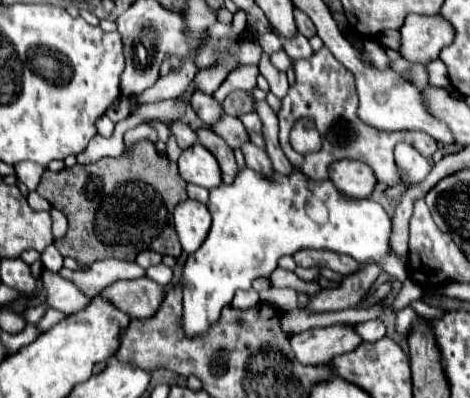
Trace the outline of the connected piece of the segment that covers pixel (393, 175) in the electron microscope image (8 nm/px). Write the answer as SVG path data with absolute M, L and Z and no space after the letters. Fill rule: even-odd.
M326 47L316 51L310 59L296 61L294 65L296 83L290 87L288 95L282 99L282 109L278 111L280 119L280 145L288 161L300 169L308 179L322 181L328 179L328 167L334 161L340 159L356 159L372 167L376 181L386 183L388 187L394 187L398 183L398 167L394 161L394 147L398 141L410 143L416 151L420 151L428 161L432 159L434 151L438 149L436 139L432 139L426 133L420 131L376 131L376 127L368 127L366 123L360 123L360 117L356 115L356 81L352 79L352 71L348 71ZM302 117L314 119L320 137L322 137L322 149L316 153L300 155L290 145L290 131L294 123Z

